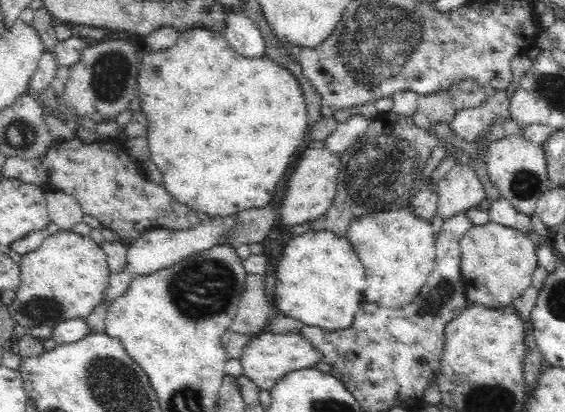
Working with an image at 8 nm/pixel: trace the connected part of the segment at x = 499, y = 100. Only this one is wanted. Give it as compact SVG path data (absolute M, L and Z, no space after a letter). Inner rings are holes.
M497 90L493 96L486 97L480 106L456 111L454 118L448 122L449 126L458 137L468 142L475 142L492 124L499 123L510 129L510 101L508 92Z

